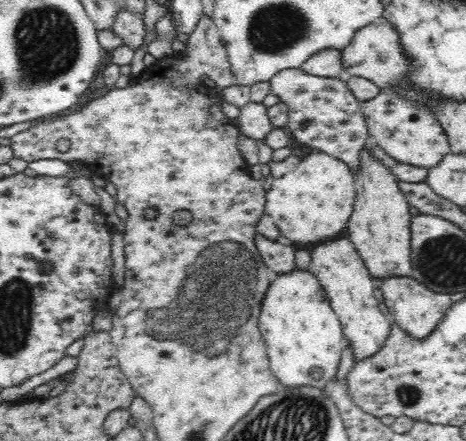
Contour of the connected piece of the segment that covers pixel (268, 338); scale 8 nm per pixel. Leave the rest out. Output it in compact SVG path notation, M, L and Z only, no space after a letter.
M296 269L276 275L267 290L257 320L272 374L282 389L302 386L323 389L337 377L345 349L342 326L330 308L324 289L313 274Z

